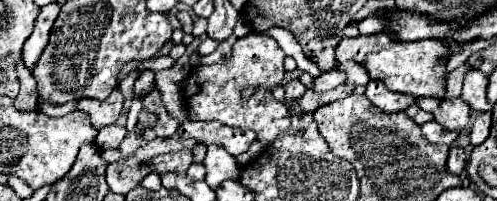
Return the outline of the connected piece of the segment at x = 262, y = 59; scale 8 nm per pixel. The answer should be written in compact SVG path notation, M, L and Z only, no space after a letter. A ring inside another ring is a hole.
M250 32L244 38L238 38L232 48L232 58L224 64L200 66L192 76L182 84L186 94L186 106L192 110L192 120L218 120L228 126L254 130L262 146L268 146L276 140L276 134L290 126L288 108L270 96L270 88L280 84L284 78L284 52L278 42L268 34ZM246 84L256 86L256 94L250 100L242 98L242 88Z

